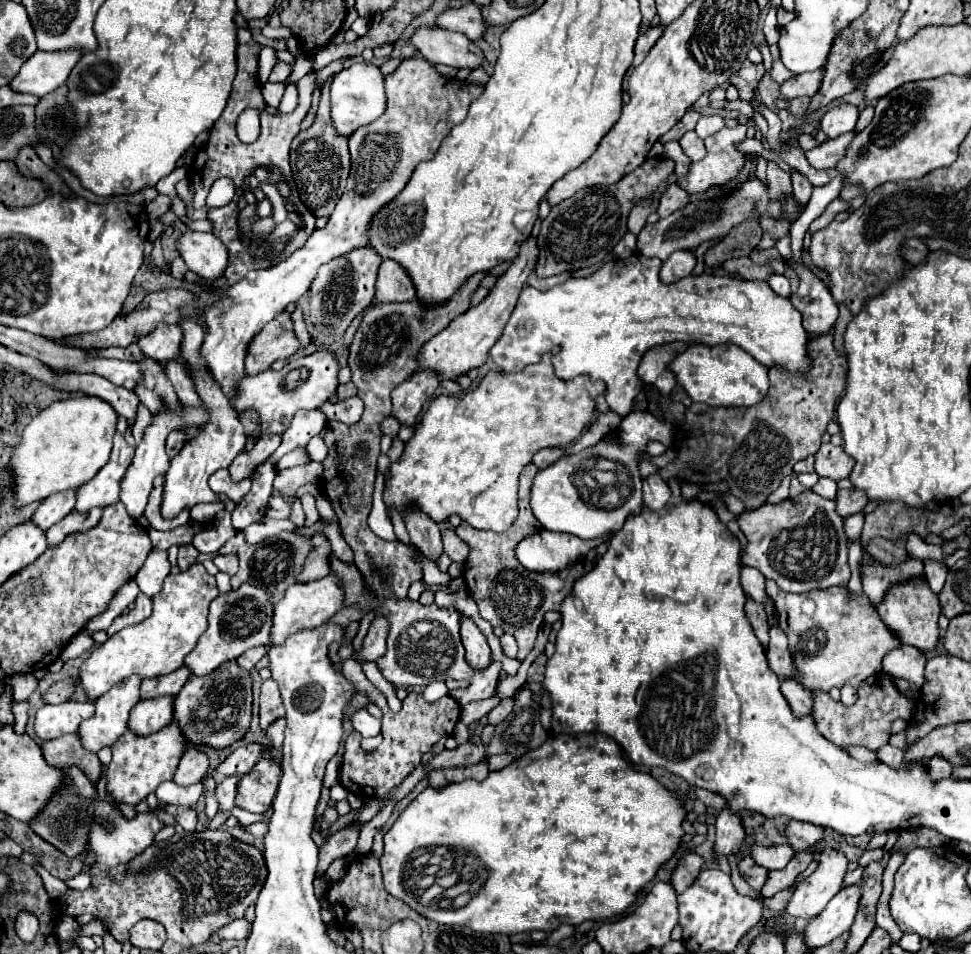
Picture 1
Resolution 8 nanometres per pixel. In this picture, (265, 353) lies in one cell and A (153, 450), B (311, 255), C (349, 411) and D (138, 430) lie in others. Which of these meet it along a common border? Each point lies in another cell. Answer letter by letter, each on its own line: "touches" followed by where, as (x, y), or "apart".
A: apart
B: touches (254, 336)
C: apart
D: apart

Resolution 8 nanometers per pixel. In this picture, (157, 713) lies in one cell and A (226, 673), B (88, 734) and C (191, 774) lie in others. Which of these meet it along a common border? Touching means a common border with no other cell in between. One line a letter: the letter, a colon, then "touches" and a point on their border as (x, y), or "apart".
A: touches (172, 708)
B: touches (129, 715)
C: apart

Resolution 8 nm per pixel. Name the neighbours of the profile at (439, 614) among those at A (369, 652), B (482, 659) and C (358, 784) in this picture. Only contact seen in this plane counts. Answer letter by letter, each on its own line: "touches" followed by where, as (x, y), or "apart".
A: touches (386, 636)
B: touches (463, 651)
C: touches (455, 700)

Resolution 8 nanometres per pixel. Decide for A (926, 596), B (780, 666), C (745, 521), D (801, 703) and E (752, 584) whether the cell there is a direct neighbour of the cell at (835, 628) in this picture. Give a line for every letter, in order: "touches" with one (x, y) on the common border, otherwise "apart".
A: touches (887, 626)
B: touches (789, 650)
C: touches (803, 592)
D: touches (803, 685)
E: touches (765, 588)

